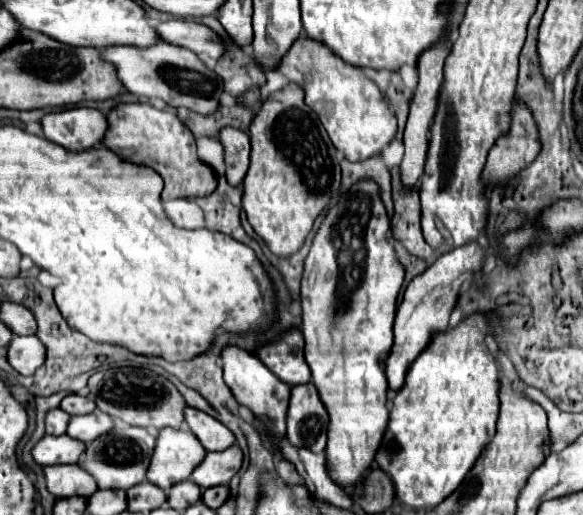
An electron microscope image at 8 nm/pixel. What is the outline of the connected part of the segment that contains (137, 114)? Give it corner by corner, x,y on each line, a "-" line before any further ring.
119,104
109,112
109,130
103,144
119,158
135,164
145,164
161,174
165,188
163,200
201,198
217,188
213,168
199,160
191,130
177,118
175,112
157,110
151,104

